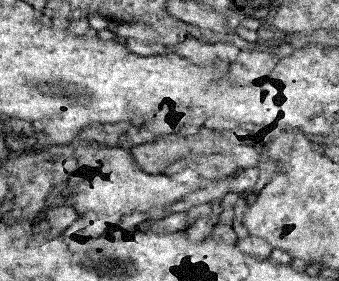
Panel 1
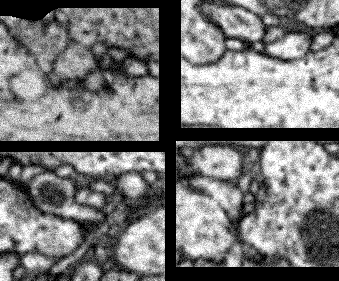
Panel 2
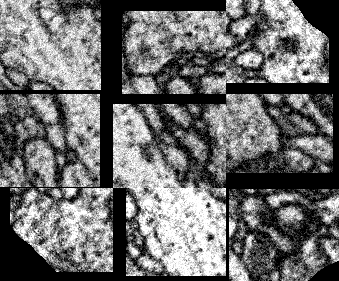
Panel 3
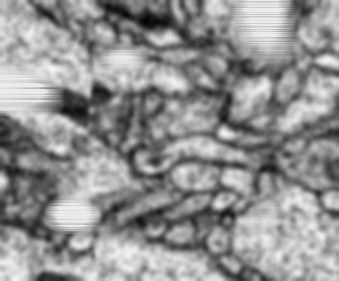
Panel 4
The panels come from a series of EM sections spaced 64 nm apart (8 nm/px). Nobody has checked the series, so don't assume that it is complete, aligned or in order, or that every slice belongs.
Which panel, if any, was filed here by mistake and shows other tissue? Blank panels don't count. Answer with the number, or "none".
none

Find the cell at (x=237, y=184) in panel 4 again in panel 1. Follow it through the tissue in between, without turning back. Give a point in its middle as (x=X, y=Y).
(x=245, y=156)

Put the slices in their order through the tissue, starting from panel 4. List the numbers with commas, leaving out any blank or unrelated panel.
4, 1, 3, 2

